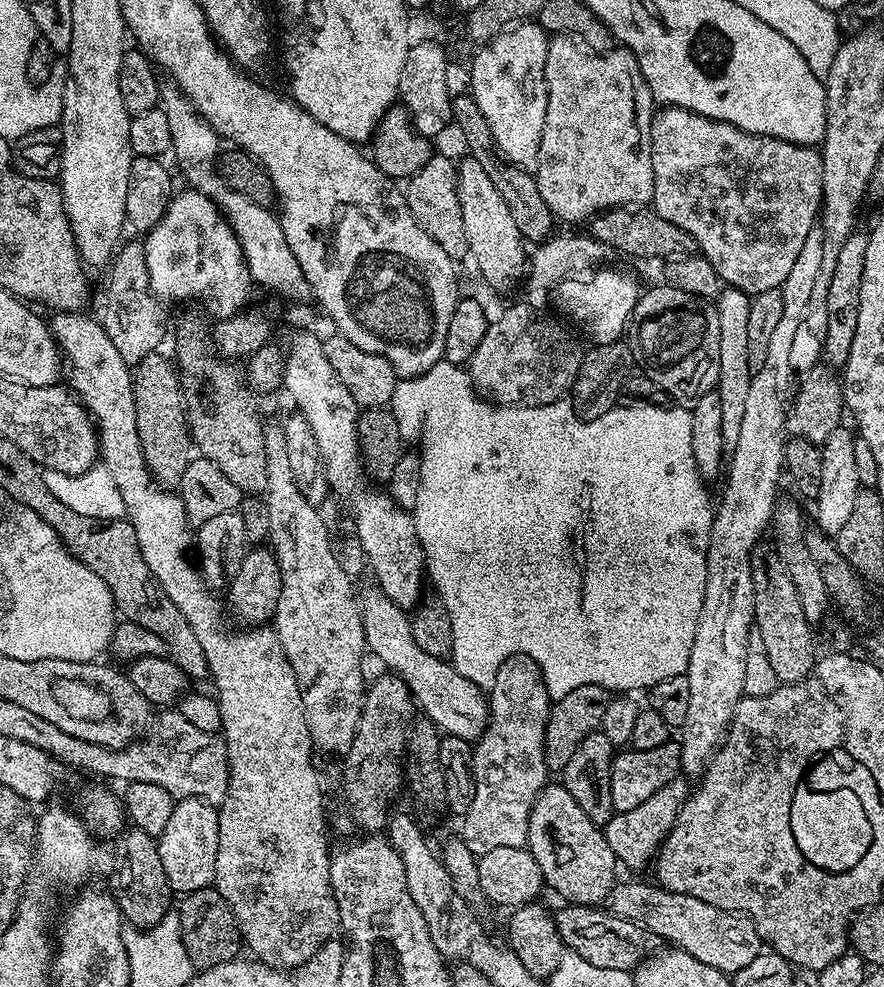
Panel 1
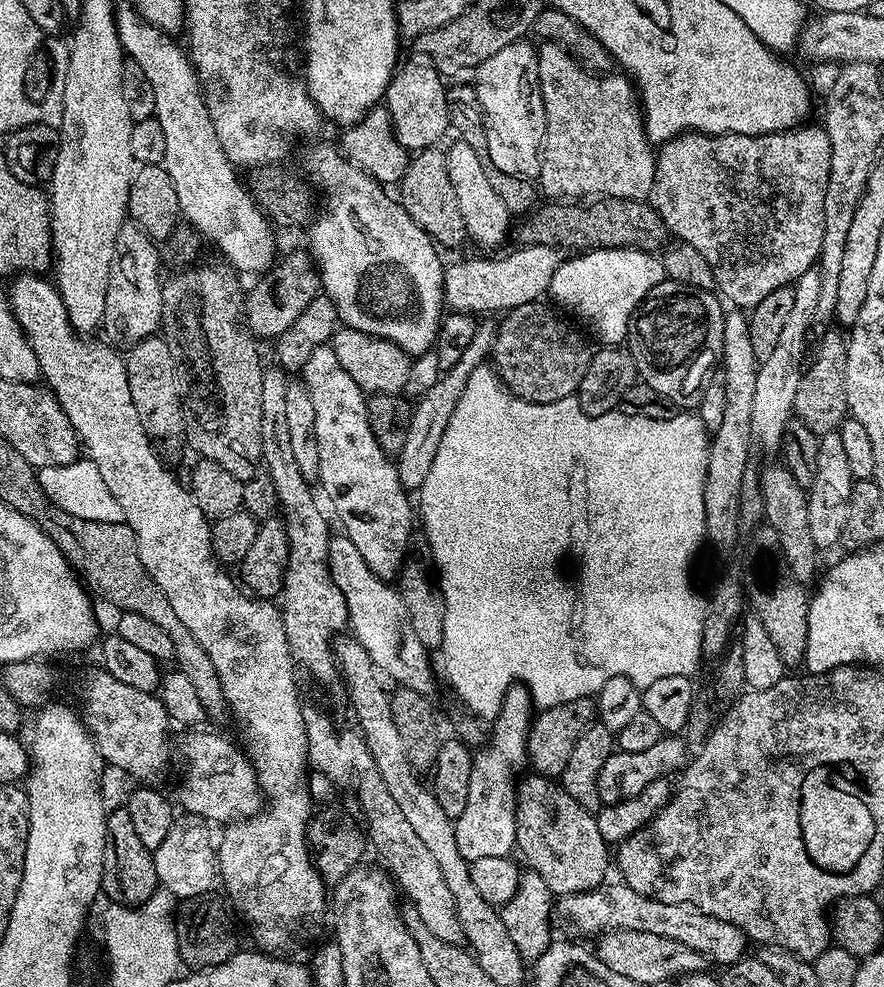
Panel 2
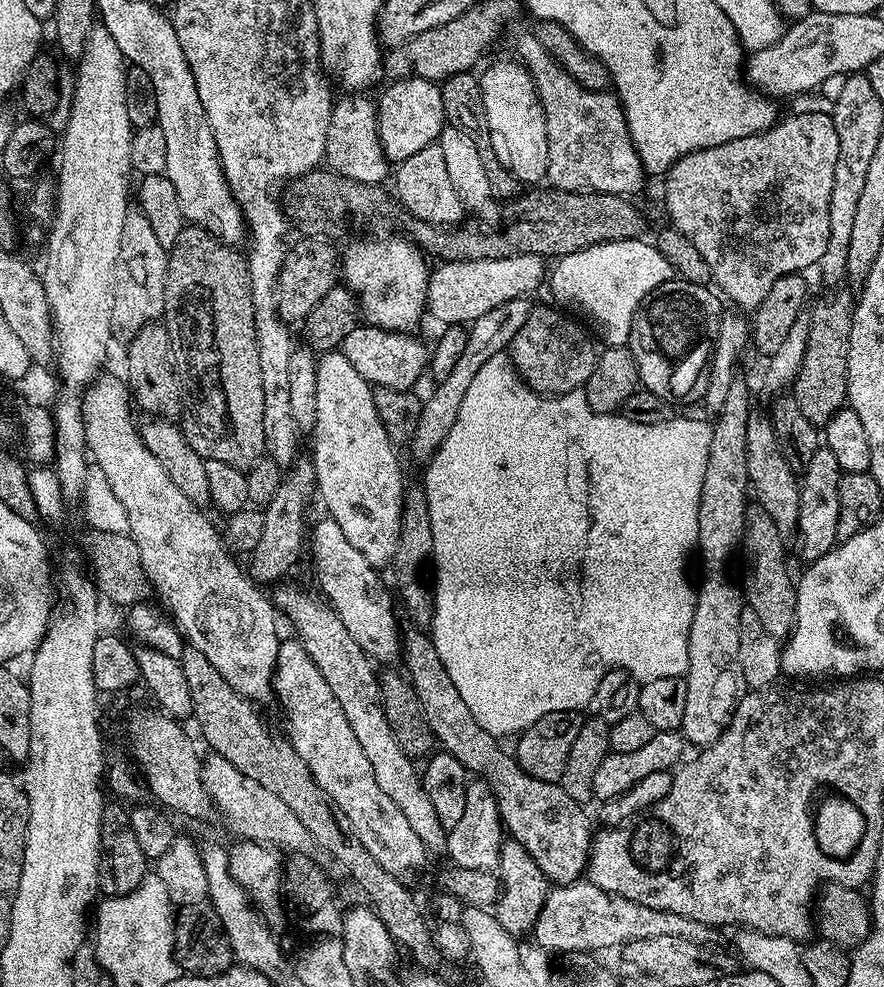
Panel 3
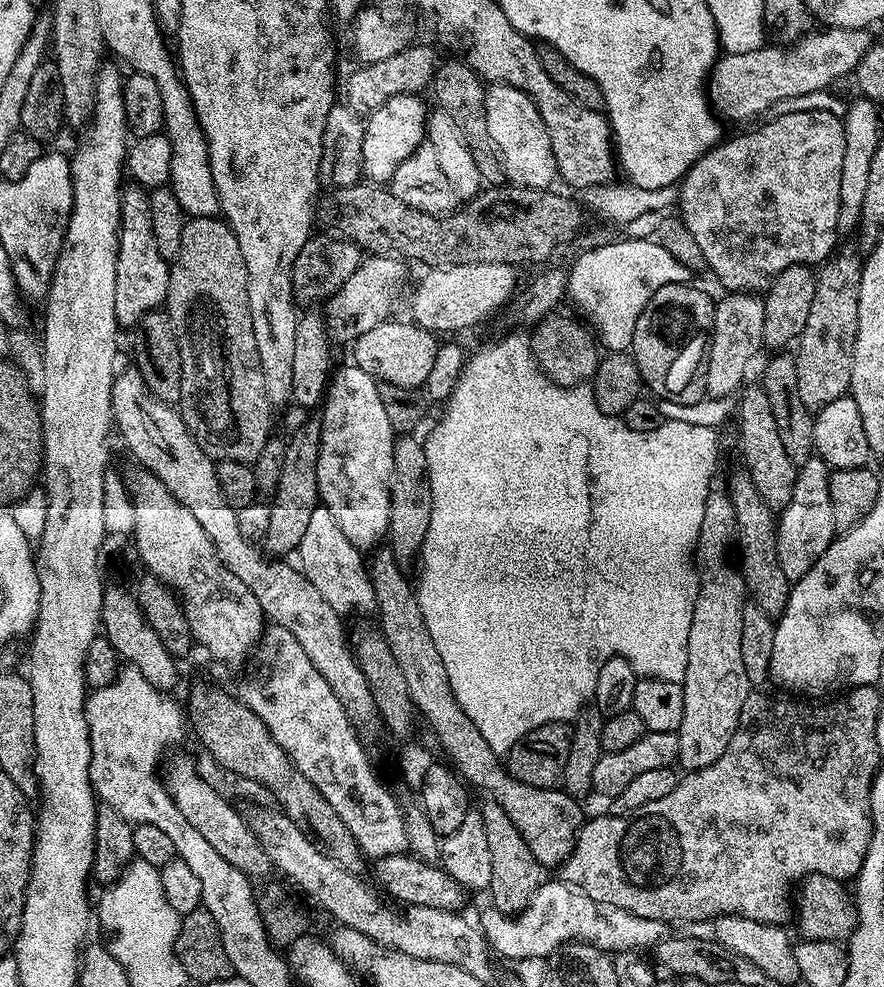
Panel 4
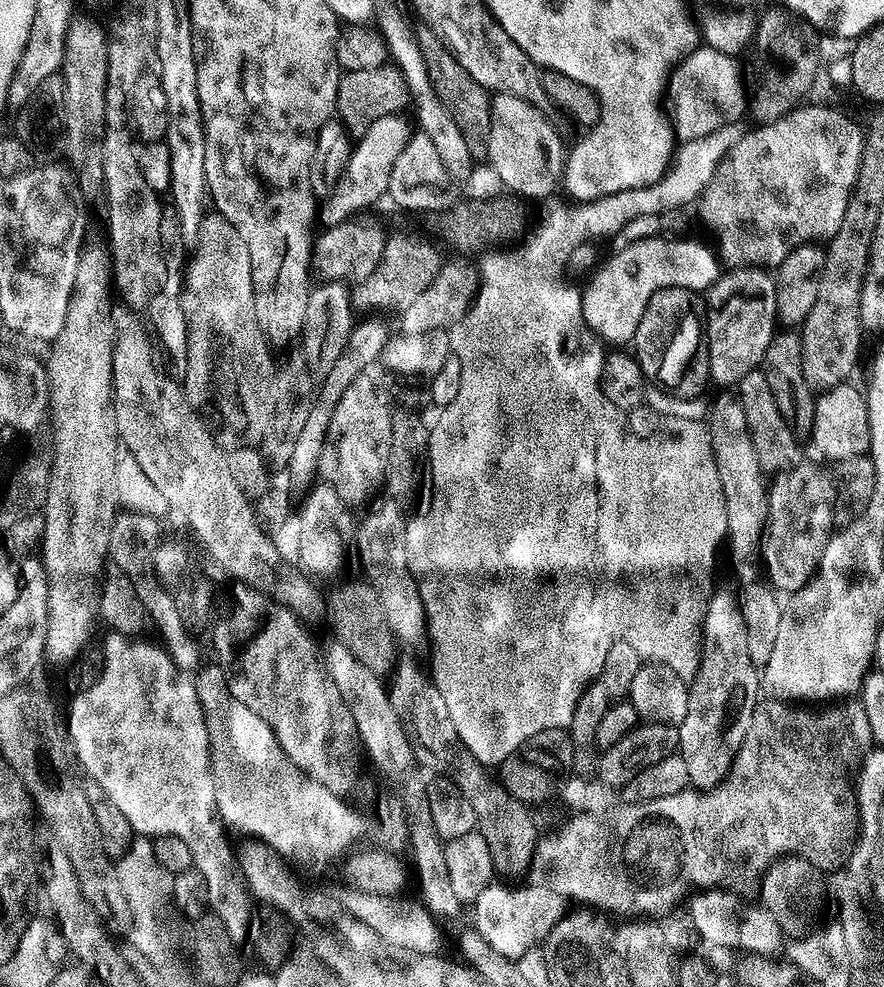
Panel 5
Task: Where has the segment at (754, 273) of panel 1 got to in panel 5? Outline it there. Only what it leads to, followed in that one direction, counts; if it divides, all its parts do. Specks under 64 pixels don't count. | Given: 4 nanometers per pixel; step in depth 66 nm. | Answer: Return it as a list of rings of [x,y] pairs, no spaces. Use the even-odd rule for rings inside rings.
[[[807,104],[793,108],[777,120],[753,127],[722,157],[709,184],[700,193],[700,220],[716,239],[714,248],[721,265],[732,270],[775,270],[786,254],[796,248],[827,242],[838,234],[842,214],[846,214],[846,206],[856,186],[865,133],[846,113],[824,104]]]

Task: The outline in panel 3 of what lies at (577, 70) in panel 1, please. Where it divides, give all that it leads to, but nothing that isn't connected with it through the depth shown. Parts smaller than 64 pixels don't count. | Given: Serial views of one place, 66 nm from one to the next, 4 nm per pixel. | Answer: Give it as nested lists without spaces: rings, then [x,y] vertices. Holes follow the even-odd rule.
[[[524,34],[516,40],[516,52],[519,63],[528,69],[532,81],[542,102],[542,110],[546,118],[546,134],[548,135],[548,175],[547,183],[562,192],[609,192],[615,196],[628,196],[636,192],[644,184],[646,173],[636,153],[634,142],[630,138],[630,130],[626,122],[624,107],[611,91],[595,92],[584,88],[570,73],[554,59],[530,34]]]

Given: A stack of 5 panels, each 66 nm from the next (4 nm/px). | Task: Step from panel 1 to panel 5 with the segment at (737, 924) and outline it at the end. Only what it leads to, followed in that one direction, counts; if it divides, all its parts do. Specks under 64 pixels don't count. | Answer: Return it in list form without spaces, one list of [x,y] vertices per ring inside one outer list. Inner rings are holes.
[[[493,882],[478,894],[474,902],[471,922],[474,929],[498,952],[512,961],[543,945],[551,930],[566,915],[565,901],[555,892],[536,888],[518,888],[511,892]]]

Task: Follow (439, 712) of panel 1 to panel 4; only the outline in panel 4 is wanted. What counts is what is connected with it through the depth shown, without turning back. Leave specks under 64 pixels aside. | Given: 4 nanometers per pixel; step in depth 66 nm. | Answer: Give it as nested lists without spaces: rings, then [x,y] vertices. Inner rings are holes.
[[[317,506],[314,514],[310,514],[310,523],[306,526],[306,534],[302,534],[298,549],[299,556],[298,567],[310,586],[317,588],[318,594],[334,606],[340,617],[348,618],[351,612],[376,612],[376,595],[365,557],[363,560],[361,549],[354,547],[350,538],[342,534],[342,526],[334,522],[334,514],[330,514],[328,508]]]

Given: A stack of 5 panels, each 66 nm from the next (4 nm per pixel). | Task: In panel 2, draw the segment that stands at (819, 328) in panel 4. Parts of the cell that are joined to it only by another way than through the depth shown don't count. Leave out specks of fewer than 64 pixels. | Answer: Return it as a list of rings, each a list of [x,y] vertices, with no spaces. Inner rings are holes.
[[[828,332],[820,340],[816,348],[816,357],[807,361],[798,382],[798,394],[794,394],[794,416],[802,421],[817,438],[839,429],[849,415],[848,403],[846,402],[846,354],[848,353],[848,341],[836,332]]]

